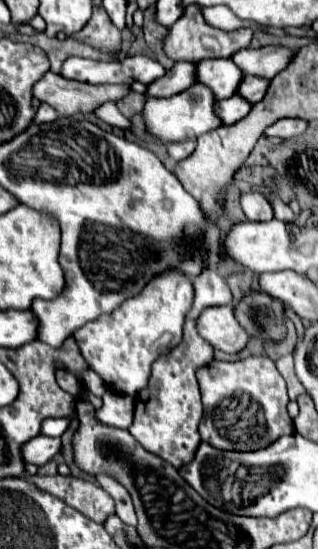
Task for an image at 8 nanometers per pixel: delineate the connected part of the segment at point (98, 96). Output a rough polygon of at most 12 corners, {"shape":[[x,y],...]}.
{"shape":[[46,72],[32,96],[60,118],[88,114],[128,90]]}

